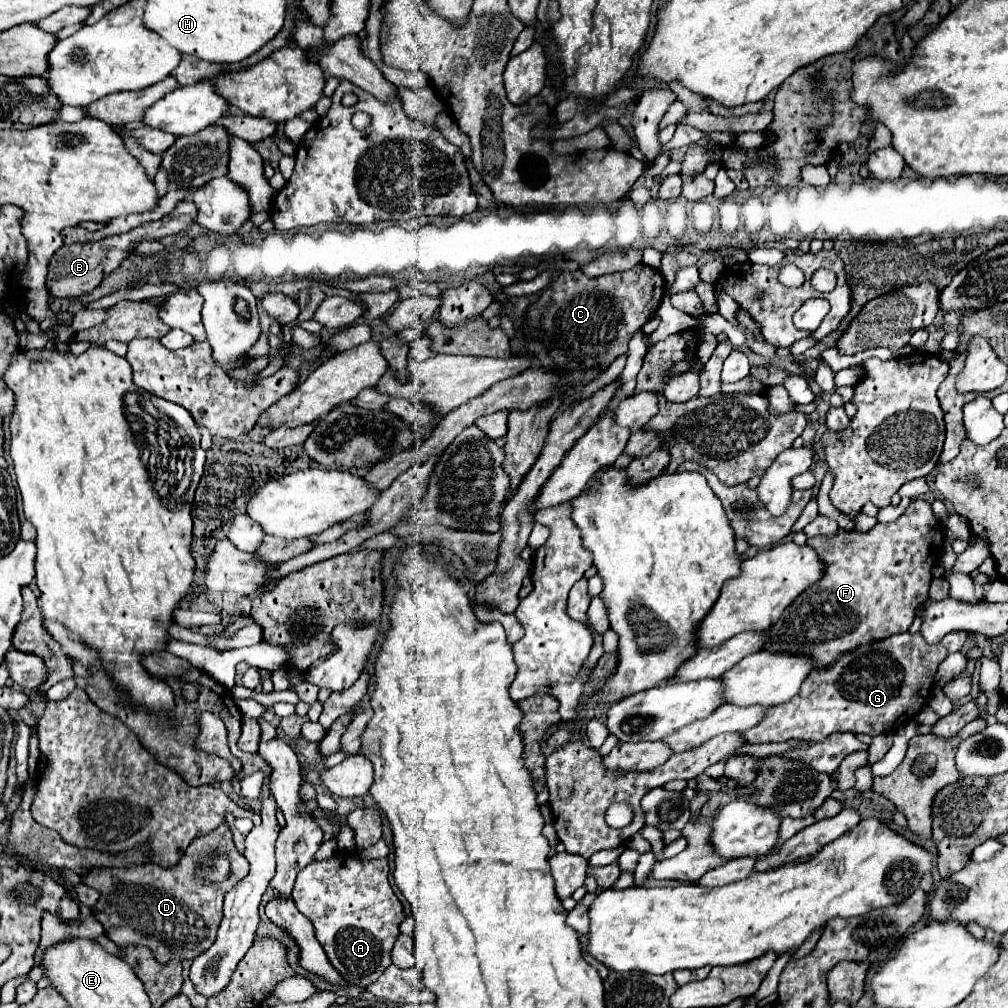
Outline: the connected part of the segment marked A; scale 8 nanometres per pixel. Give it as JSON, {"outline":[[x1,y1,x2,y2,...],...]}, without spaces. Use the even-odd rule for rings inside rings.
{"outline":[[337,850,329,860,315,860,303,868,291,896,299,912,313,920,329,962,345,982,367,988,391,966,391,950,405,914,389,884,387,858,363,860,355,852]]}

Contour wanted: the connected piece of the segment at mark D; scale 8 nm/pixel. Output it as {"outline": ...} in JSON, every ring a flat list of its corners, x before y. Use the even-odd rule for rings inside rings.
{"outline":[[221,824,219,828,197,836,189,844,183,860,171,870,163,870,155,864,129,864,125,868,89,868,87,872,81,874,81,882,89,884,91,888,95,888,101,894,97,904,91,910,93,910,95,920,99,920,103,924,105,934,117,946,129,946,129,944,145,946,153,952,153,956,159,964,167,964,175,958,177,960,193,960,215,942,217,928,223,918,225,892,231,890,239,880,243,880,247,876,247,872,249,872,247,858,237,850,231,828,227,824],[217,856,227,856,227,860,231,864,229,876,223,882,209,882,209,880,197,876,199,870,207,868,207,858,217,858]]}

